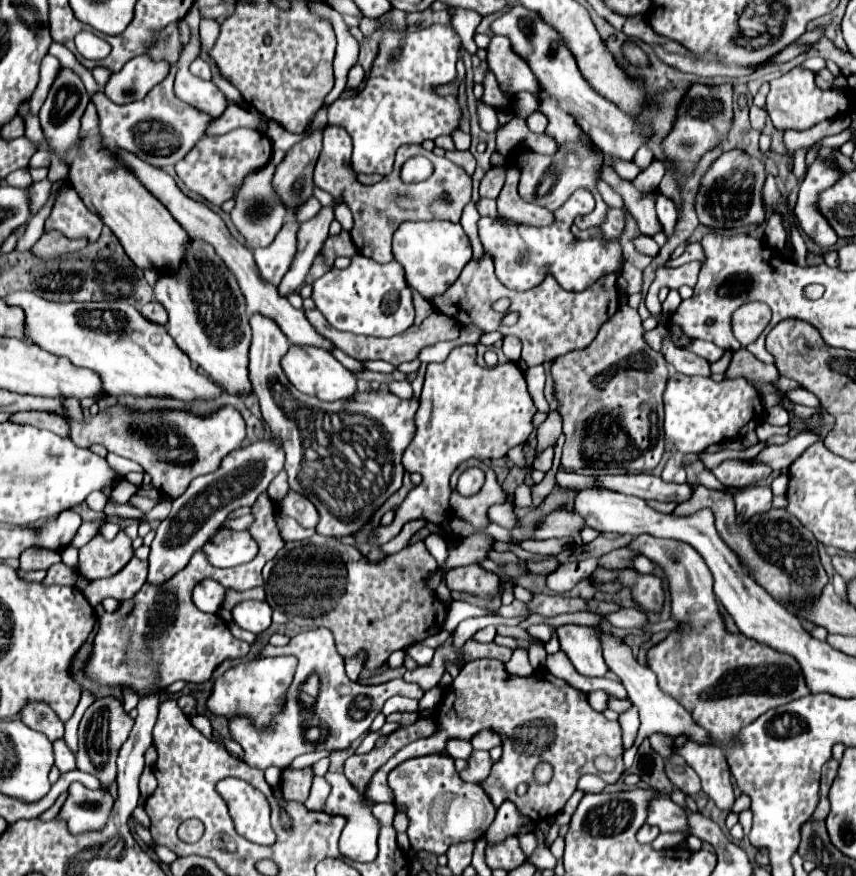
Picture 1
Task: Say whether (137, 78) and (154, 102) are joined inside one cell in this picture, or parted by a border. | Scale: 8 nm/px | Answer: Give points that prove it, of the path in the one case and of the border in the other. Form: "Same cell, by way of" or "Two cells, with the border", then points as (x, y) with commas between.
Two cells, with the border (102, 90), (111, 101), (119, 105), (140, 101), (146, 97), (146, 94), (155, 85), (158, 85), (165, 79), (172, 66)

